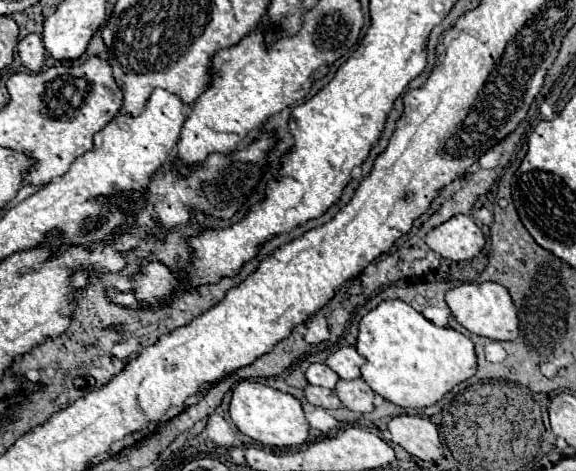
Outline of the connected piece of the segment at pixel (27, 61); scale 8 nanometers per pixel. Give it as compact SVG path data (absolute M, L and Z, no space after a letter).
M28 34L18 42L18 54L26 68L30 68L32 72L38 72L44 66L44 58L48 52L38 34Z

